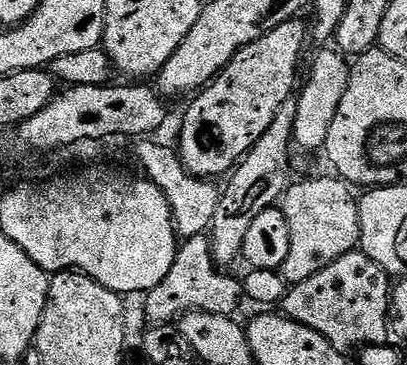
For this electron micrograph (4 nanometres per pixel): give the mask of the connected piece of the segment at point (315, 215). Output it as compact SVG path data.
M332 177L291 182L280 200L284 217L288 217L288 229L292 232L292 246L288 248L288 258L280 272L287 284L308 281L308 277L361 244L357 198L341 178Z

